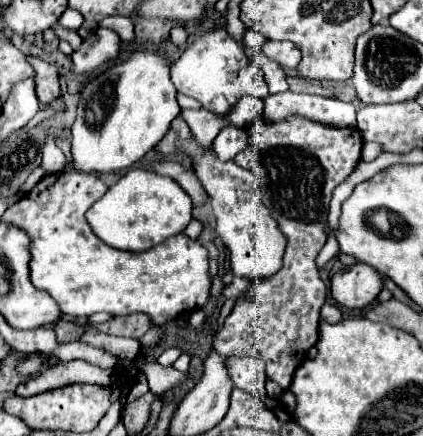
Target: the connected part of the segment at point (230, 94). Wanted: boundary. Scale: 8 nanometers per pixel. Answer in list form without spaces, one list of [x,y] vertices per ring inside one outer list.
[[[219,26],[219,28],[213,28],[213,30],[197,36],[185,48],[185,52],[179,56],[179,60],[173,62],[171,76],[173,76],[175,88],[181,94],[199,100],[203,104],[203,108],[207,108],[215,116],[223,118],[223,116],[227,116],[231,112],[233,104],[237,104],[237,100],[243,96],[241,86],[237,82],[237,74],[247,64],[249,64],[249,58],[245,56],[243,44],[237,42],[227,32],[225,26]]]

